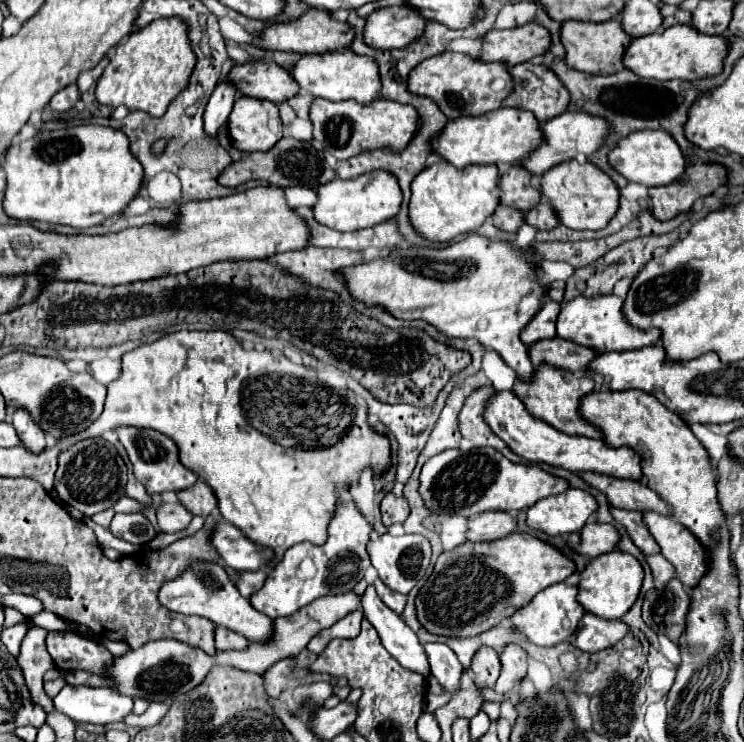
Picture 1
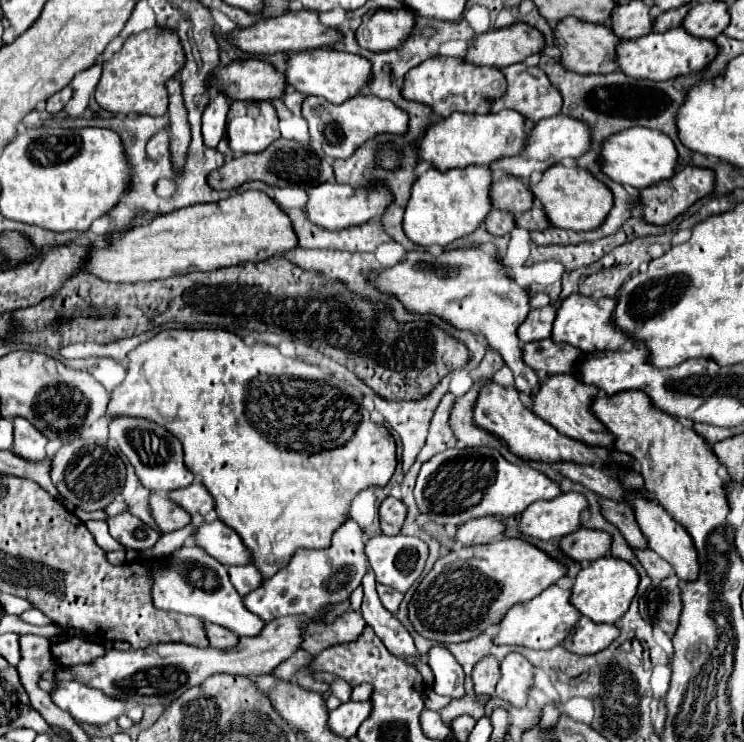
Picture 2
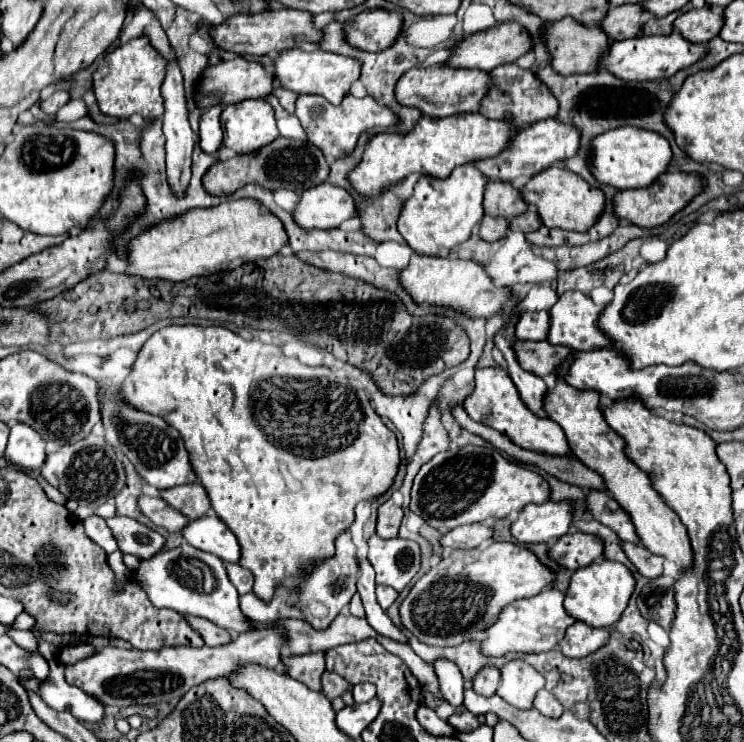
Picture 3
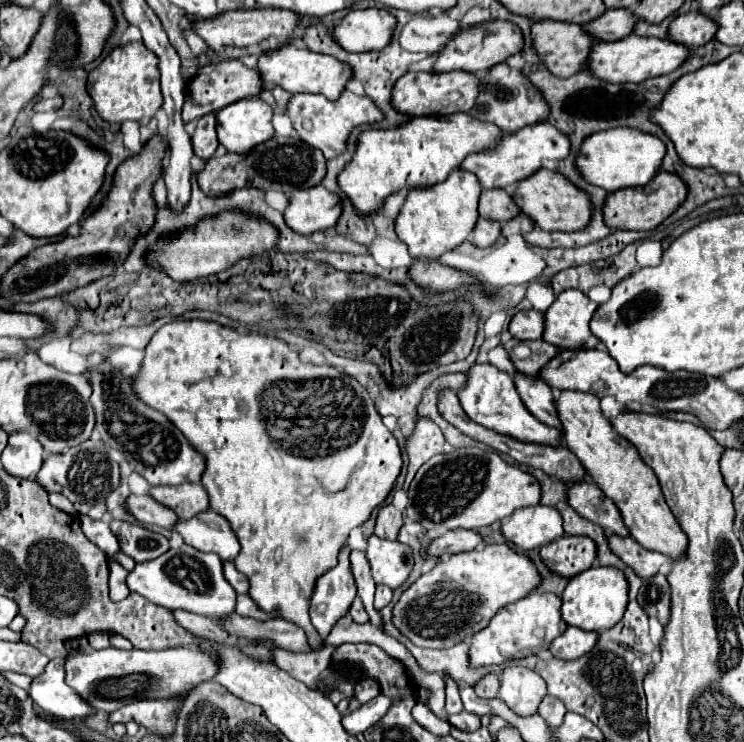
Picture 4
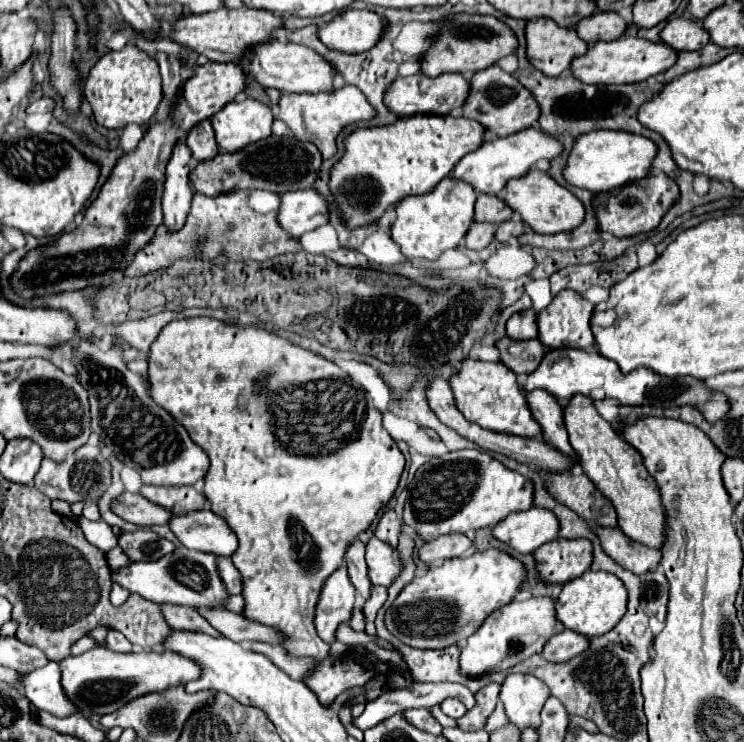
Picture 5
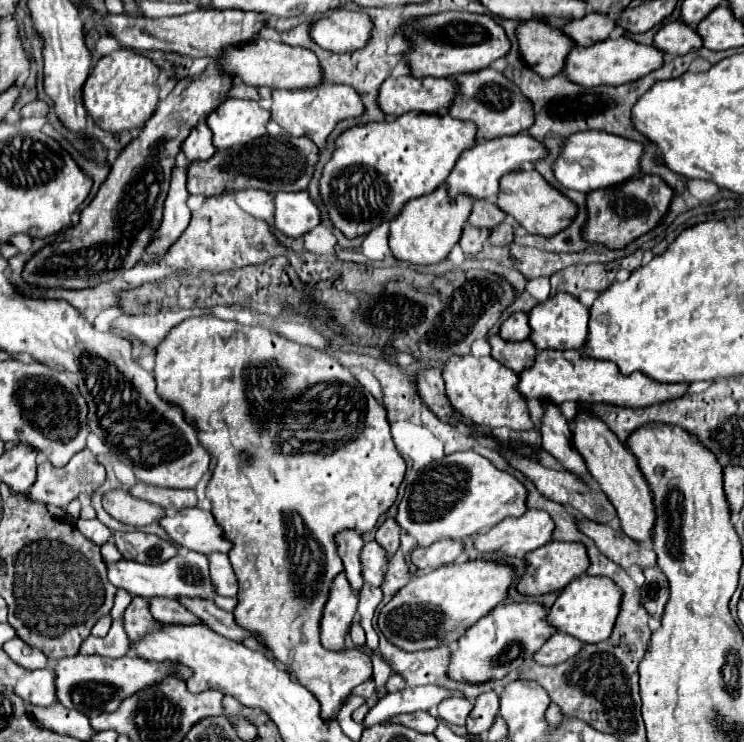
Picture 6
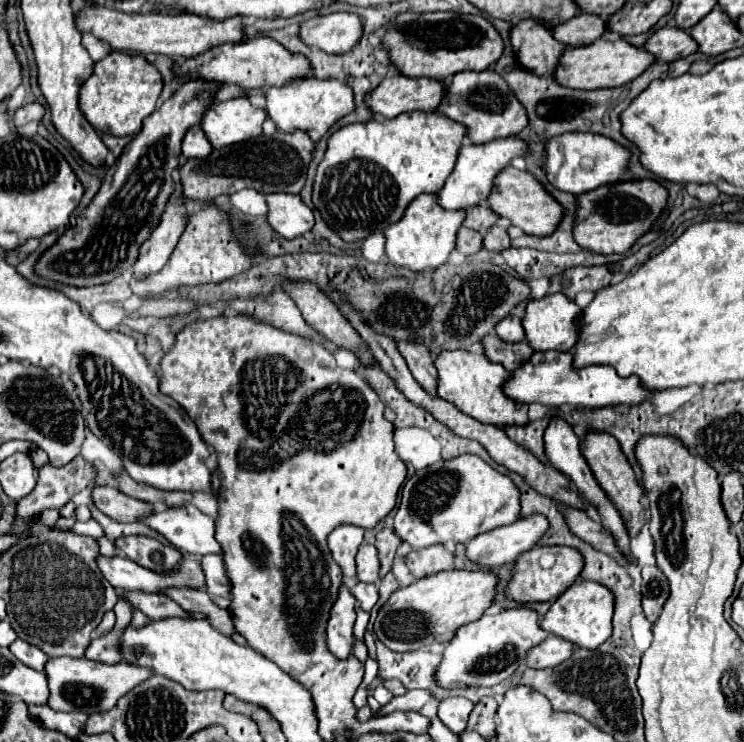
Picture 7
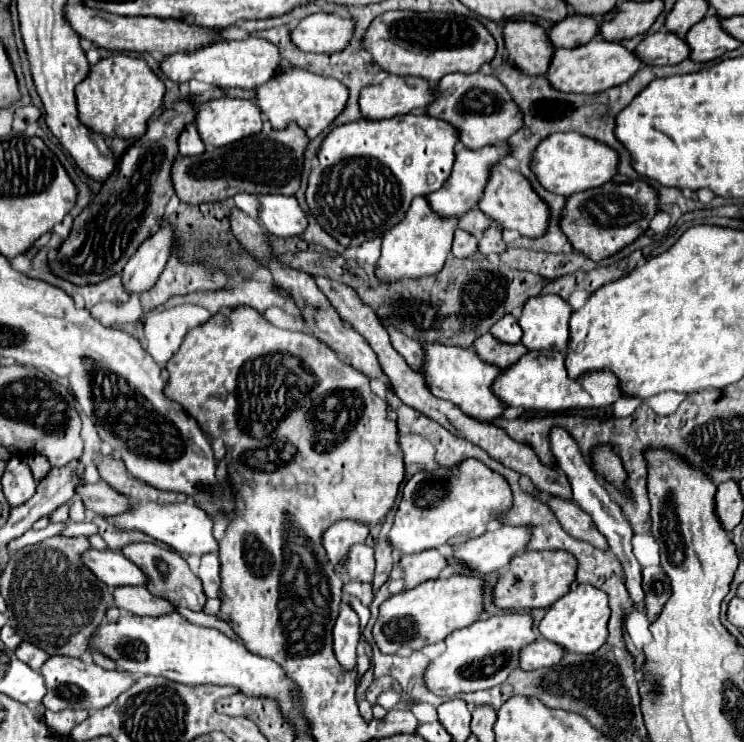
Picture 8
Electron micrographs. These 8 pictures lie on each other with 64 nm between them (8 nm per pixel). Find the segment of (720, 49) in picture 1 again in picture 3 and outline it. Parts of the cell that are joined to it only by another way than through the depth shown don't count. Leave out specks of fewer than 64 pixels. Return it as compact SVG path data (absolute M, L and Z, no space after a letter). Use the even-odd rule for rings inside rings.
M672 32L670 36L634 36L628 40L612 42L608 52L604 52L600 58L600 70L610 72L612 76L626 80L626 82L660 80L694 64L704 54L706 54L704 44L692 44L688 40L682 40L682 36L676 32Z

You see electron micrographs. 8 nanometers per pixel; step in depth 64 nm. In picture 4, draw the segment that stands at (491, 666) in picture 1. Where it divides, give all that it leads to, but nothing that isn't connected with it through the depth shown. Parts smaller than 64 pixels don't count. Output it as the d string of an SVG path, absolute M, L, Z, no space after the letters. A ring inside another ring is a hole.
M488 674L488 676L484 676L484 678L476 684L474 691L480 698L492 699L496 698L498 695L498 688L500 688L500 680L498 680L498 676Z

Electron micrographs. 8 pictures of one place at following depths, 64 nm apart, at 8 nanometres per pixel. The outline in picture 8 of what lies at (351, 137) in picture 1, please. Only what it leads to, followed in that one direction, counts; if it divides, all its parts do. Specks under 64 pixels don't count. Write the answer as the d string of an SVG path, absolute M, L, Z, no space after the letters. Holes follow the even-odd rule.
M280 66L280 72L276 72L268 84L256 88L256 104L260 112L270 120L272 128L280 130L286 128L288 122L296 122L300 128L304 128L308 138L316 138L344 110L346 100L348 88L336 78L324 78L300 68L286 66Z

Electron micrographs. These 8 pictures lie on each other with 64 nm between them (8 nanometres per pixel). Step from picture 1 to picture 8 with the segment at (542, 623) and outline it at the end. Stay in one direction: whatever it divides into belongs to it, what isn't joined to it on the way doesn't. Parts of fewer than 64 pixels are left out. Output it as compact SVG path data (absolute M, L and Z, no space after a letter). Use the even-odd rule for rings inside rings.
M504 612L460 628L444 640L446 650L434 658L428 668L424 668L426 688L442 698L454 698L464 692L494 688L502 684L512 670L518 668L520 650L534 640L536 630L532 616L518 612Z

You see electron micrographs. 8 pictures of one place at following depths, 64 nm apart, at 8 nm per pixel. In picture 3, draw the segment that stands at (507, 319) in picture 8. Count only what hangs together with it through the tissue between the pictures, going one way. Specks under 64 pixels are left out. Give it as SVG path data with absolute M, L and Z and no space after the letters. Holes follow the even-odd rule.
M522 312L516 326L514 336L518 340L546 340L550 330L548 312Z

